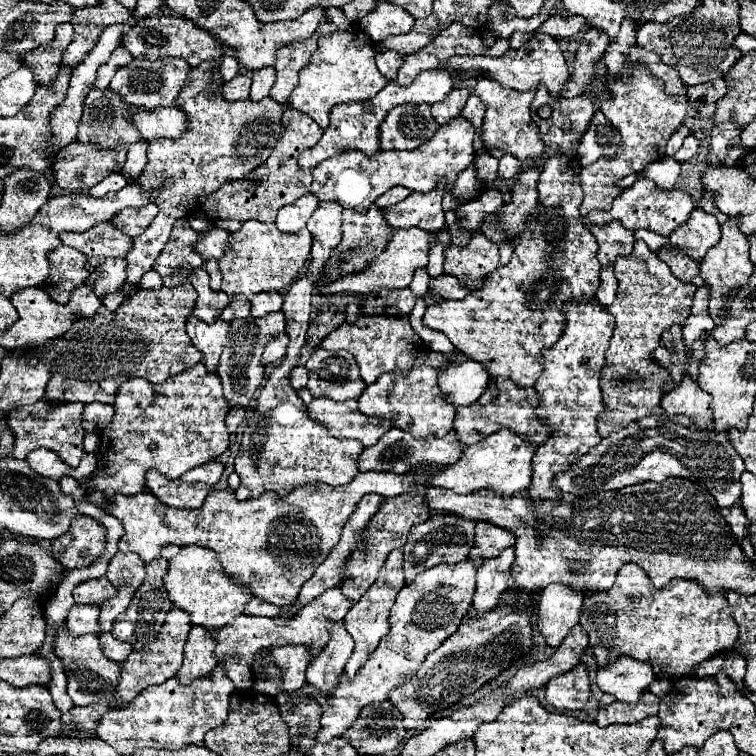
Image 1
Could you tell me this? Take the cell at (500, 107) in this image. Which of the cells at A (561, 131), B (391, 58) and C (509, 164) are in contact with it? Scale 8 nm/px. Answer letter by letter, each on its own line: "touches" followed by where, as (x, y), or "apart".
A: touches (534, 120)
B: apart
C: touches (511, 155)

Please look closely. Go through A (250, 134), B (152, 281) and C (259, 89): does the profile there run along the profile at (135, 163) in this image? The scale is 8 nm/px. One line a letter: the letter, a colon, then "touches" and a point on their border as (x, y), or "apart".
A: touches (147, 161)
B: apart
C: apart

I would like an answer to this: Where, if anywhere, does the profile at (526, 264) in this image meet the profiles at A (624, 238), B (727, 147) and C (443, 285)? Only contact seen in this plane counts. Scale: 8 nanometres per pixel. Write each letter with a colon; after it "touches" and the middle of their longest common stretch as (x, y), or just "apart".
A: touches (597, 246)
B: apart
C: touches (457, 299)

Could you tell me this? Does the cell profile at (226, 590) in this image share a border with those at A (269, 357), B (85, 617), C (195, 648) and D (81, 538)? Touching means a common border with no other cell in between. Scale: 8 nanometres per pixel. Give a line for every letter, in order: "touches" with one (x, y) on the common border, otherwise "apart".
A: apart
B: apart
C: touches (203, 626)
D: apart

